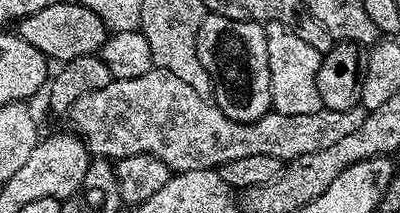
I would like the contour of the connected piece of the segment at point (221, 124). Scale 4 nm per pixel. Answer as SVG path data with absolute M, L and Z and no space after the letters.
M155 68L144 72L144 76L136 76L132 80L111 80L104 88L100 88L100 92L88 92L88 96L76 100L76 104L70 109L68 121L75 126L71 127L76 131L78 137L86 143L86 148L91 155L97 156L99 159L117 160L127 158L133 154L151 154L156 156L172 172L181 172L184 170L212 170L228 164L228 160L241 160L244 156L276 156L285 164L291 162L293 158L304 156L308 152L320 152L320 148L328 148L331 144L337 144L342 137L356 132L356 128L360 128L360 124L364 124L366 116L367 111L363 110L361 105L356 105L347 110L327 110L323 108L320 112L308 112L308 116L284 116L283 114L271 112L255 122L237 122L228 116L224 116L224 112L220 112L220 108L215 106L210 98L196 96L196 92L192 92L192 88L188 88L188 84L184 84L184 80L180 80L177 76L172 76L172 72Z

